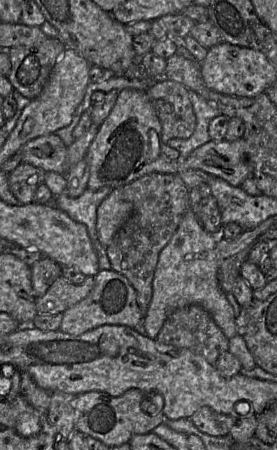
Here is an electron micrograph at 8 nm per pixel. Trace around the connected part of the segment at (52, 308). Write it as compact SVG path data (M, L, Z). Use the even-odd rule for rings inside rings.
M59 276L47 292L36 299L38 315L63 314L68 308L82 301L94 287L94 277L86 277L81 285L68 282Z

